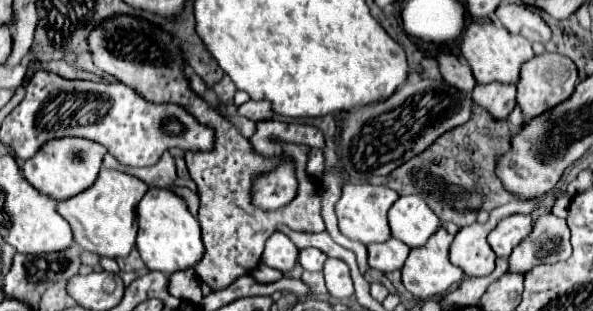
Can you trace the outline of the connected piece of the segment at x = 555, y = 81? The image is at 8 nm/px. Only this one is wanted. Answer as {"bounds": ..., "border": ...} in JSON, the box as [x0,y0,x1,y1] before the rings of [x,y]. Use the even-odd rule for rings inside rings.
{"bounds":[517,52,577,118],"border":[[[545,52],[545,54],[533,56],[521,68],[521,76],[517,82],[517,104],[521,106],[521,110],[527,118],[535,118],[541,112],[567,100],[575,90],[575,82],[577,82],[577,68],[567,56],[555,54],[555,52]]]}

